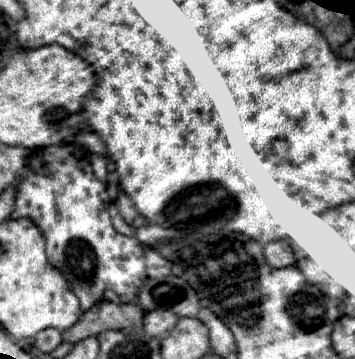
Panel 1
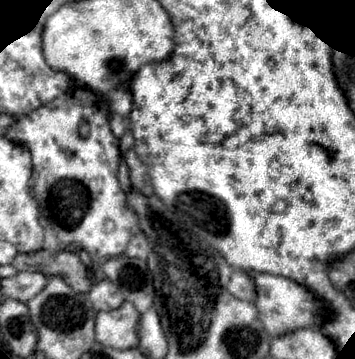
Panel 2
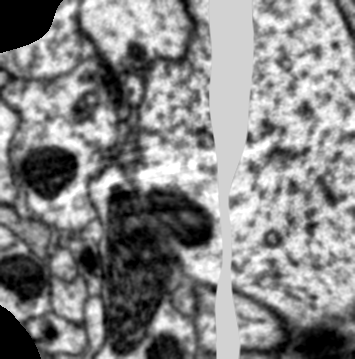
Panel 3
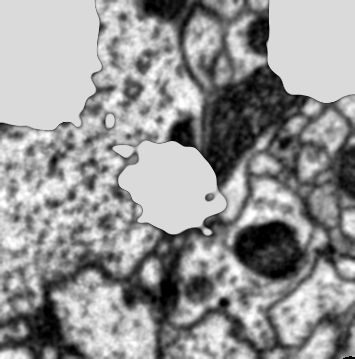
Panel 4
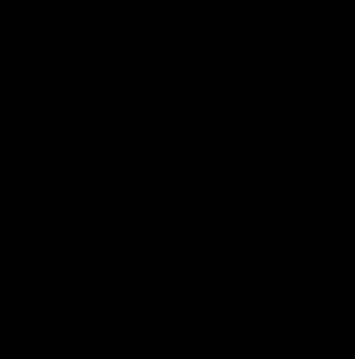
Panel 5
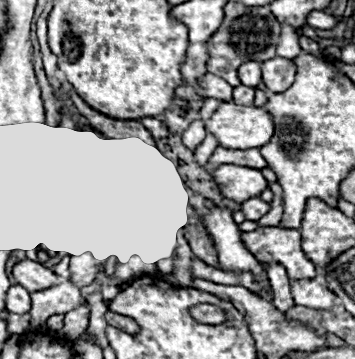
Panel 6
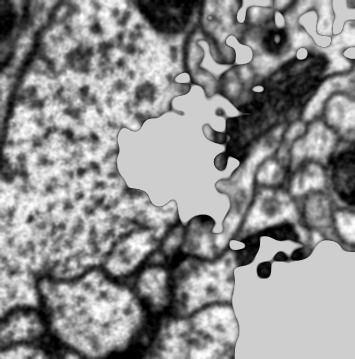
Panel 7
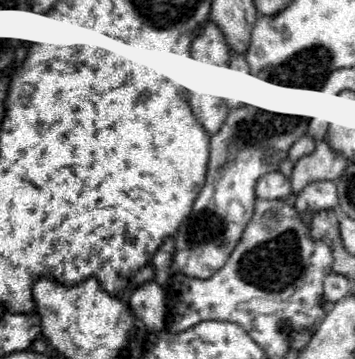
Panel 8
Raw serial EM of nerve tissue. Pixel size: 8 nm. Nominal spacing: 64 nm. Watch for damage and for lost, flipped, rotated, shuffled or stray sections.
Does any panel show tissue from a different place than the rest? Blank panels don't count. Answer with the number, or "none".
6

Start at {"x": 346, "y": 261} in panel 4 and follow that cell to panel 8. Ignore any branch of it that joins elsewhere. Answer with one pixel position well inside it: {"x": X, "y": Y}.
{"x": 336, "y": 286}

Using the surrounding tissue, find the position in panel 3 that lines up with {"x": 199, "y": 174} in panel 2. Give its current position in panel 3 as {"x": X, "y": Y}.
{"x": 191, "y": 177}

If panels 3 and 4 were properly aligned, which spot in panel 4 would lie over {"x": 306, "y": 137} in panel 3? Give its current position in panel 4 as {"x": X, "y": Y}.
{"x": 63, "y": 154}

